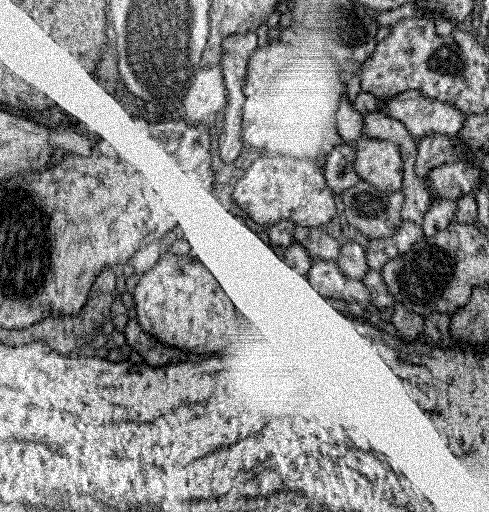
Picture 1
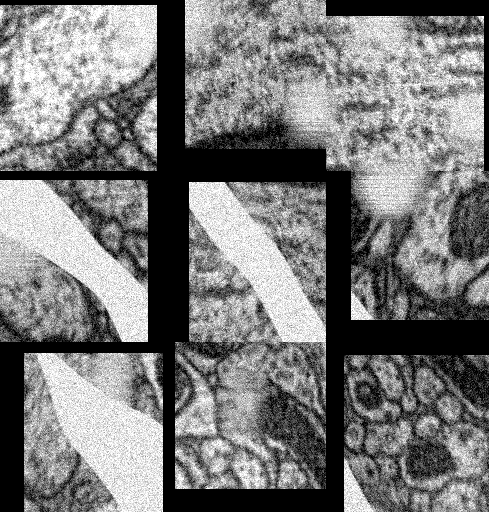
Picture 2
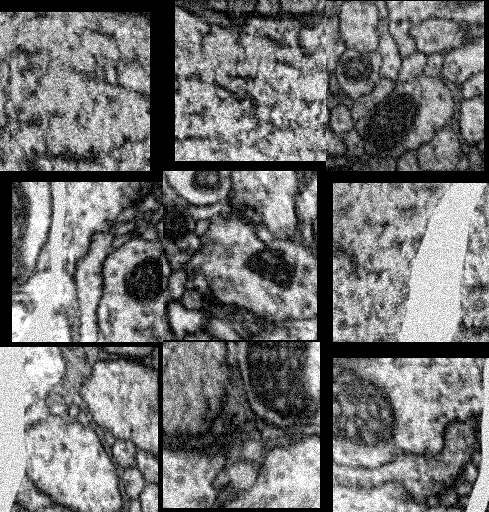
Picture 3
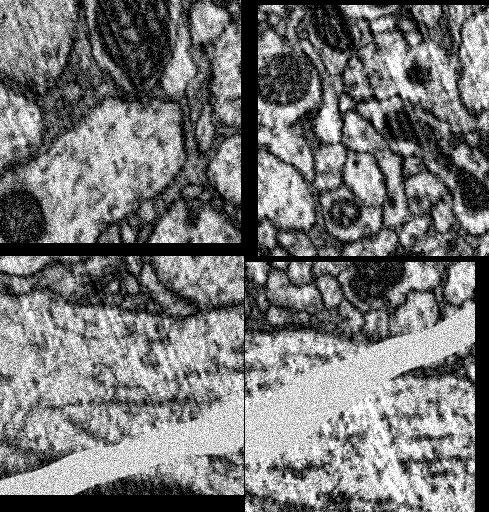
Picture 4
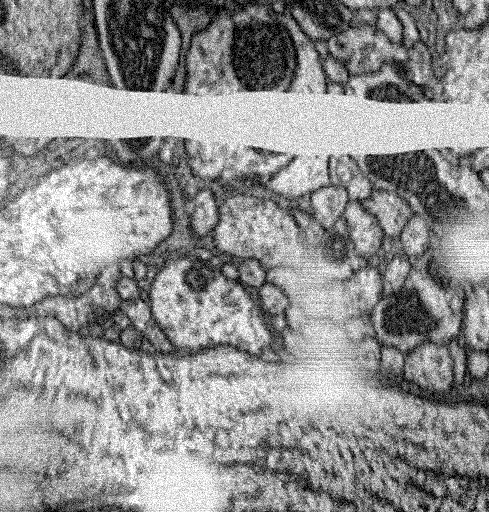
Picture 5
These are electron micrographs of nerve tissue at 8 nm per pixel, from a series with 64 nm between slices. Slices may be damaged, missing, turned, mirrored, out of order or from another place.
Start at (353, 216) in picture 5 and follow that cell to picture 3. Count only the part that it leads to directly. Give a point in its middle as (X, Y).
(359, 25)

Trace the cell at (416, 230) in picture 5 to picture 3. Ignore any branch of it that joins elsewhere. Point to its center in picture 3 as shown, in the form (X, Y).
(434, 66)

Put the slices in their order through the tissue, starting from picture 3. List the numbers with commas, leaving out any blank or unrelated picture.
3, 1, 4, 2, 5

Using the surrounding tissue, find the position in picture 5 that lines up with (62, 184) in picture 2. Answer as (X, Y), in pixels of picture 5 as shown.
(199, 237)

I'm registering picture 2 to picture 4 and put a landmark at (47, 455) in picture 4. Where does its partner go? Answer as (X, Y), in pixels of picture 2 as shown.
(223, 139)

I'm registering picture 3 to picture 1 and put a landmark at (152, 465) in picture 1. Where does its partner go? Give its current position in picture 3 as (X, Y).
(5, 126)

